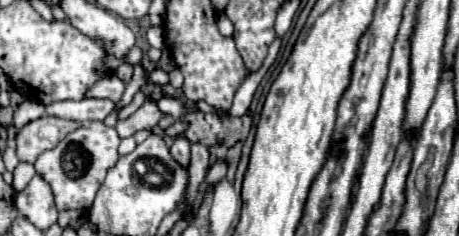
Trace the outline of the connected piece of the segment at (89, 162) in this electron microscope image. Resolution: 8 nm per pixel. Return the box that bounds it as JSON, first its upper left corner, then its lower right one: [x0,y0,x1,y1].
[36,122,120,212]

